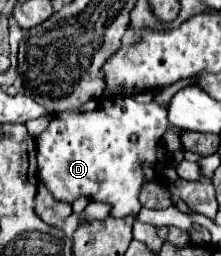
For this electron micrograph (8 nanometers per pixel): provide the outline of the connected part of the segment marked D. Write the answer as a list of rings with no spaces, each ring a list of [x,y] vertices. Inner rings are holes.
[[[99,97],[87,101],[83,107],[75,111],[65,111],[53,117],[49,127],[37,135],[37,177],[43,181],[47,191],[61,203],[73,203],[79,197],[85,197],[89,203],[99,201],[111,205],[111,217],[137,217],[141,211],[139,193],[143,183],[151,181],[145,173],[145,167],[151,165],[167,165],[167,149],[161,141],[163,133],[169,127],[167,121],[169,105],[159,105],[155,99],[151,103],[137,103],[131,97]],[[137,133],[139,141],[131,143],[131,135]]]

